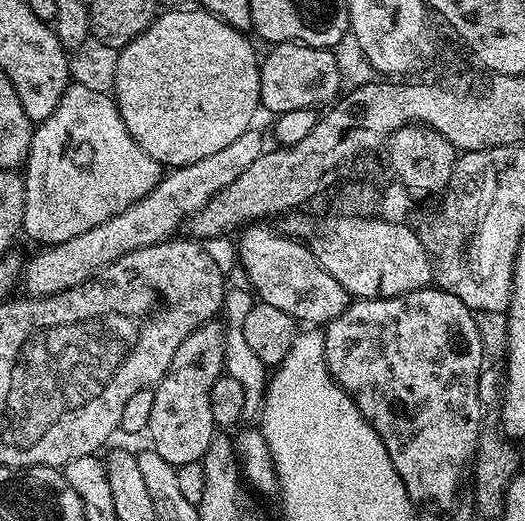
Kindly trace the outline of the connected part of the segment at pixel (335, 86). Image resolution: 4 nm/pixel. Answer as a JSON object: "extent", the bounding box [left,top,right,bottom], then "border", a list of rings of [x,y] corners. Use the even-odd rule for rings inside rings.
{"extent":[259,42,343,114],"border":[[[277,42],[272,45],[269,53],[264,53],[260,61],[259,90],[261,91],[261,108],[264,111],[280,114],[287,110],[320,109],[321,104],[329,106],[342,95],[343,79],[337,65],[337,56],[328,48],[316,48],[310,44],[294,44],[292,42]]]}

